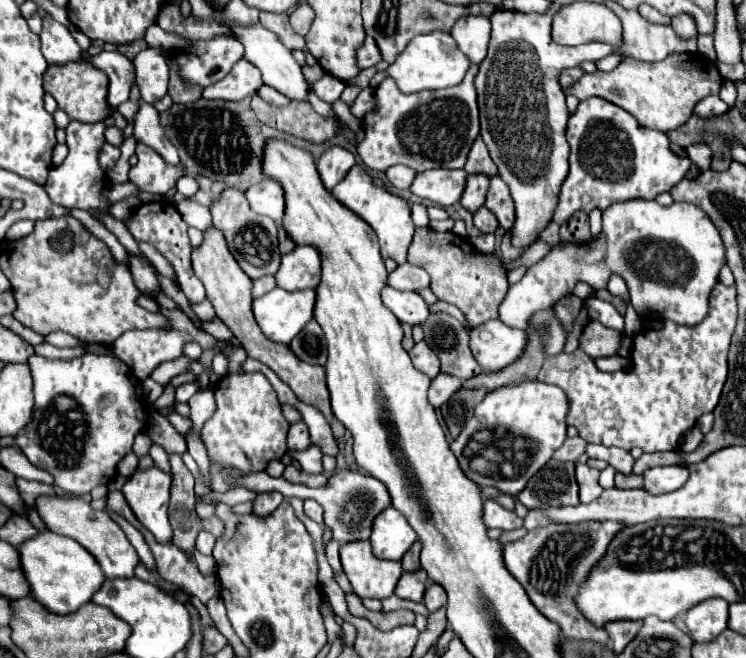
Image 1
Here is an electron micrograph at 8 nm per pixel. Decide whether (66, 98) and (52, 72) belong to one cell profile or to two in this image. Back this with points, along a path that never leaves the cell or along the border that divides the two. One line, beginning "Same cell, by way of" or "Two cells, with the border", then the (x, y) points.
Same cell, by way of (58, 75)

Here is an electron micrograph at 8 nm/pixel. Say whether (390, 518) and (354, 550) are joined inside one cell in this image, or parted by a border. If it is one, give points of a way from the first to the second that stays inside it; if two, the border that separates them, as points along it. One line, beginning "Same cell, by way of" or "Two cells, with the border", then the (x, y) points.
Two cells, with the border (369, 540), (371, 542), (372, 552), (373, 555), (375, 555), (375, 557), (384, 560), (400, 561)

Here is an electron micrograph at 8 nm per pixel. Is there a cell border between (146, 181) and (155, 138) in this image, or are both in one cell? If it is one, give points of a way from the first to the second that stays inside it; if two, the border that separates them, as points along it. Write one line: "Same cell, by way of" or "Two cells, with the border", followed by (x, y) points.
Two cells, with the border (138, 142), (144, 143), (145, 145), (147, 145), (148, 148), (154, 149), (169, 165), (177, 166), (181, 163)

